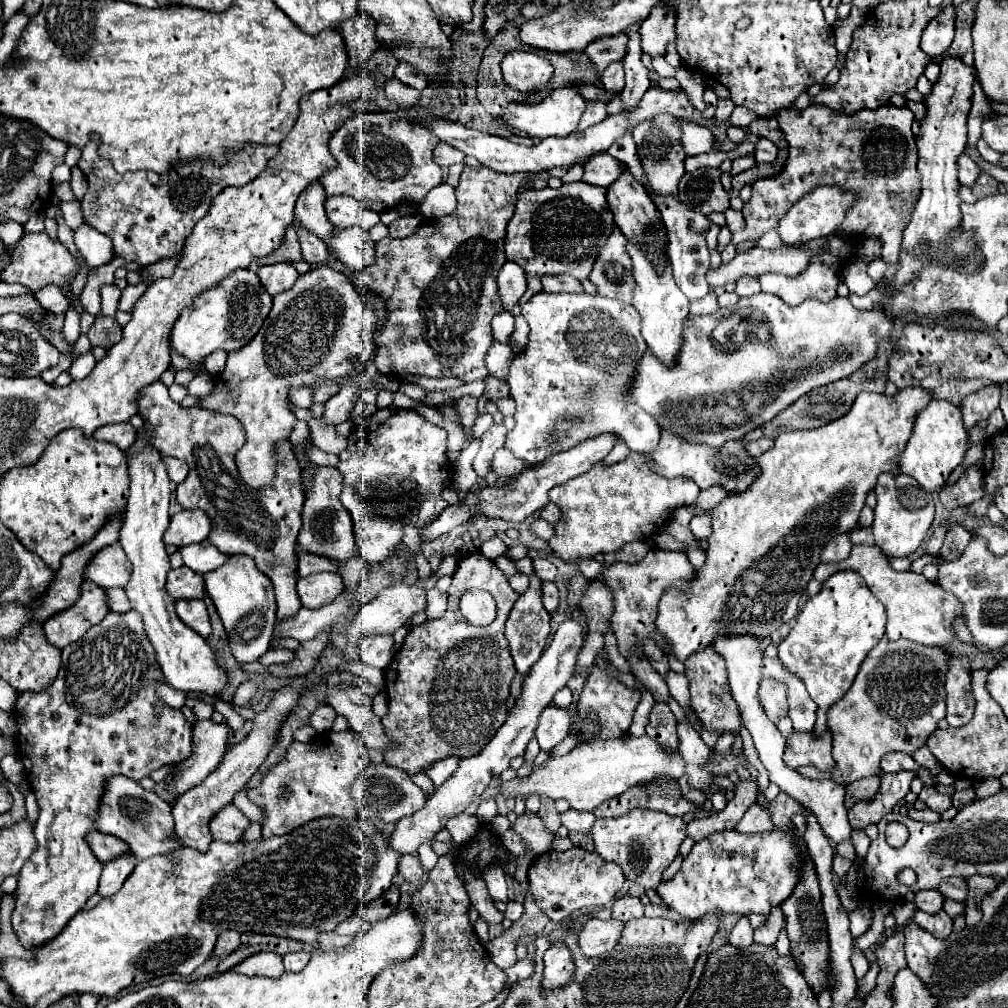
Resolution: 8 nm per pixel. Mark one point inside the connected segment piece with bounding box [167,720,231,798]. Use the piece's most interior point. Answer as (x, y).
(209, 738)

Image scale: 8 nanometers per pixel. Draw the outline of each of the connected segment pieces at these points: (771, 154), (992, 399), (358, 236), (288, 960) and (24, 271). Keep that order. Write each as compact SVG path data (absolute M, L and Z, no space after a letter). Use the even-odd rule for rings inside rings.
M759 138L755 144L755 160L757 162L773 162L775 158L777 158L777 146L767 138Z
M987 386L979 392L965 396L965 400L959 404L965 430L969 432L975 426L975 422L987 420L989 414L997 408L999 408L999 388L997 386Z
M359 226L343 228L341 232L333 228L327 250L337 252L337 260L347 264L351 270L363 270L375 262L375 242Z
M295 952L295 954L285 954L283 956L283 962L285 962L285 970L287 972L297 972L297 970L303 970L309 962L309 952Z
M45 232L39 234L23 234L23 238L9 248L13 252L13 260L9 260L9 268L1 272L1 282L17 282L27 286L31 292L41 290L47 284L63 284L69 280L71 272L79 272L77 262L69 254L69 250L61 242L51 242Z

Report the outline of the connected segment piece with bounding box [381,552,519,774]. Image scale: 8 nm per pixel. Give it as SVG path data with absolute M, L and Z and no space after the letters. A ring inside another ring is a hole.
M481 552L469 554L459 562L447 594L449 594L447 612L439 620L427 620L419 626L413 626L405 636L405 642L399 648L397 656L387 666L389 712L387 716L381 718L381 724L385 728L385 734L393 736L397 744L393 744L393 748L385 748L383 758L387 764L393 764L409 774L425 772L429 764L435 764L445 756L457 756L457 758L477 756L477 752L481 752L481 748L495 736L495 732L501 728L501 724L507 718L505 700L509 696L509 684L515 676L515 668L503 632L505 632L507 614L517 602L519 594L509 586L505 574L495 566L495 562L487 560ZM469 588L487 590L497 600L497 618L485 628L471 626L459 612L461 594Z

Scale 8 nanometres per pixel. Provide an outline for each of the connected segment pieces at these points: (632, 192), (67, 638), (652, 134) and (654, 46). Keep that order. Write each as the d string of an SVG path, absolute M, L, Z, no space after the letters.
M629 168L619 176L613 186L607 188L607 204L613 212L615 226L627 236L639 236L651 222L659 220L657 206L647 194L643 184L637 184L633 176L629 176Z
M83 582L77 602L71 608L51 616L43 624L43 634L49 644L63 650L67 644L79 640L91 626L99 624L107 612L109 606L105 592L93 582Z
M659 114L641 122L633 130L633 138L637 144L637 152L641 156L641 166L649 176L649 194L651 196L677 196L677 184L685 174L683 160L685 152L681 148L681 130L675 124L675 118L669 114Z
M657 4L641 24L641 48L651 58L665 56L667 44L675 40L675 14L669 6Z

